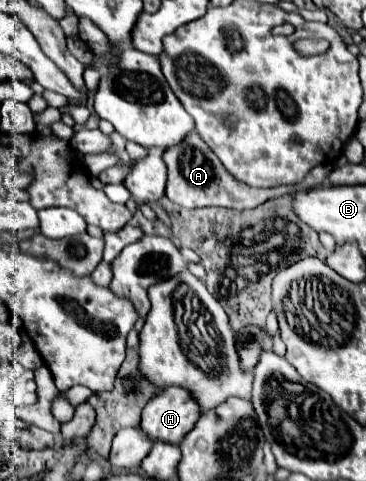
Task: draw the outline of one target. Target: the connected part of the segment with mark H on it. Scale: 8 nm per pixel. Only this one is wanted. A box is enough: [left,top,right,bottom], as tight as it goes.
[139,387,201,443]

